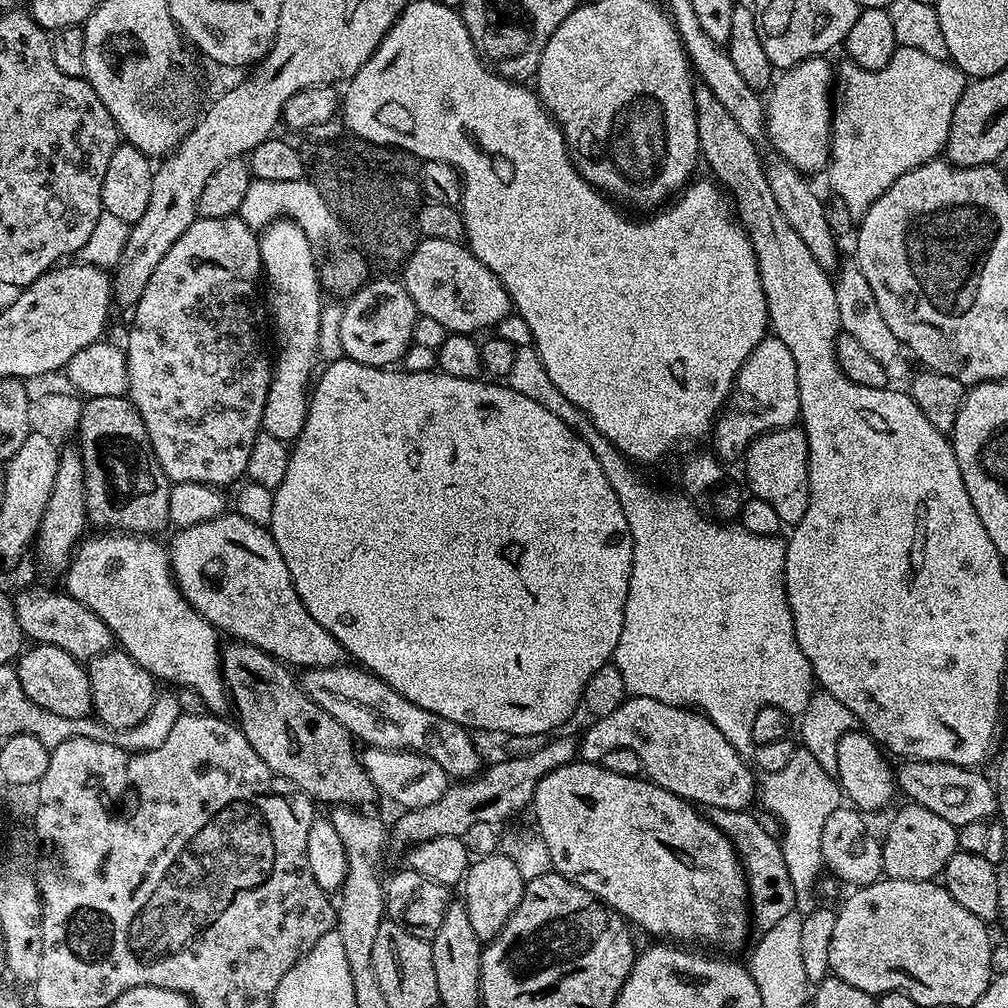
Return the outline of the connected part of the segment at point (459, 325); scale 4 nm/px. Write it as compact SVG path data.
M424 238L408 255L402 265L402 283L410 294L417 313L435 318L452 334L477 334L483 328L492 328L507 318L513 311L512 300L493 272L484 265L471 248L460 242L446 242L442 238Z

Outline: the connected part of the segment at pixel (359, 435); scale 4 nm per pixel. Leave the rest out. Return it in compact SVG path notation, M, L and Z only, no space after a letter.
M347 358L336 360L324 369L326 370L321 374L320 381L318 381L319 376L315 381L316 389L315 384L311 389L304 425L288 453L289 465L286 467L286 476L273 491L273 516L270 523L274 542L278 550L282 550L282 558L286 558L286 570L290 570L294 590L298 590L298 598L304 603L306 610L310 610L310 618L314 618L318 626L334 634L334 638L344 647L345 653L356 659L353 661L357 665L363 666L380 680L386 681L399 696L414 702L414 706L422 710L430 710L430 714L438 714L469 730L477 728L480 732L504 732L505 737L521 736L522 734L552 734L563 729L560 727L575 714L576 708L578 712L581 707L586 682L590 682L593 674L597 670L602 670L602 666L615 657L618 638L622 634L624 607L632 569L630 526L626 522L626 514L622 514L622 502L618 502L618 494L614 494L614 486L610 486L594 450L590 450L588 443L571 426L562 422L554 414L550 414L546 406L538 406L538 402L526 398L526 394L518 394L513 388L505 387L500 382L489 382L484 378L475 380L454 378L439 370L414 374L403 370L393 370L391 367L365 368L362 362L354 362Z

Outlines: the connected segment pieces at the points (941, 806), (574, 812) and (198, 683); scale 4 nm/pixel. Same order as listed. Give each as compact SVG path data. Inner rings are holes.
M905 759L901 768L897 767L894 772L896 787L901 793L908 795L907 799L918 806L926 806L933 814L939 814L946 818L955 828L959 829L968 826L970 823L980 821L988 822L997 815L996 810L996 785L991 779L983 776L983 771L975 768L963 768L946 762L930 762L929 760Z
M573 762L546 774L546 778L542 778L542 782L538 782L538 786L534 790L530 812L536 815L537 830L535 829L535 831L544 841L545 848L549 852L551 867L570 882L582 886L582 890L594 894L607 908L613 908L619 916L624 917L629 925L637 924L642 931L656 936L652 938L667 938L669 941L679 942L684 946L705 944L705 946L700 946L708 950L719 950L724 954L736 954L736 951L747 942L748 928L750 932L750 905L748 879L744 877L744 867L741 866L740 857L733 850L732 843L724 837L724 831L716 828L704 814L701 814L697 805L684 800L678 794L668 792L647 778L610 774L610 770L606 770L596 762Z
M148 534L92 535L96 536L89 535L77 547L63 577L68 595L94 610L110 626L115 643L157 681L202 694L209 713L227 713L230 701L220 667L221 637L180 592L172 578L169 549Z

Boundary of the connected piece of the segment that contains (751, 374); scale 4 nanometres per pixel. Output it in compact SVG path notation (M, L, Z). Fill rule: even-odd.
M771 334L765 335L764 340L758 342L742 362L732 392L713 423L711 451L721 462L739 461L757 436L776 432L779 428L791 428L799 419L798 366L794 366L794 357L790 355L786 342Z

